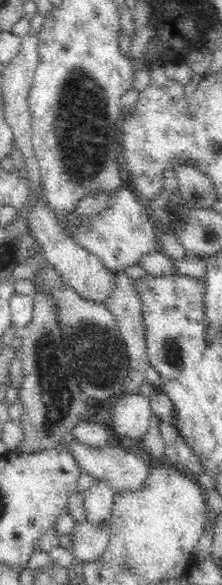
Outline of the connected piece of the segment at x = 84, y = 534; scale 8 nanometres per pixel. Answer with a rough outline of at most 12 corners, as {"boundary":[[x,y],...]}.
{"boundary":[[109,520],[76,523],[75,561],[98,560],[108,546]]}

